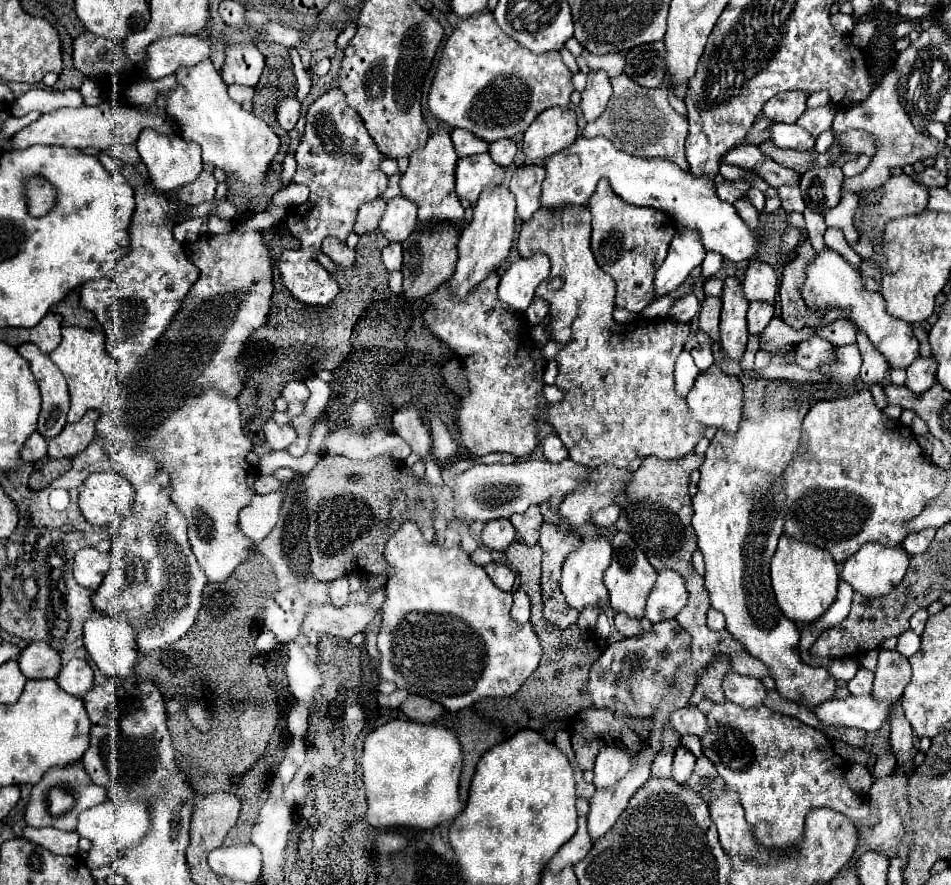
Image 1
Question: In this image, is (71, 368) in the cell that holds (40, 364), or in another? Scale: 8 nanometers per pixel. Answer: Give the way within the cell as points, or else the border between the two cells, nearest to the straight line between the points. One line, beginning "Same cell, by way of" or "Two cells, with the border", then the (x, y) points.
Two cells, with the border (50, 355), (54, 364), (62, 371), (69, 388), (67, 423)

